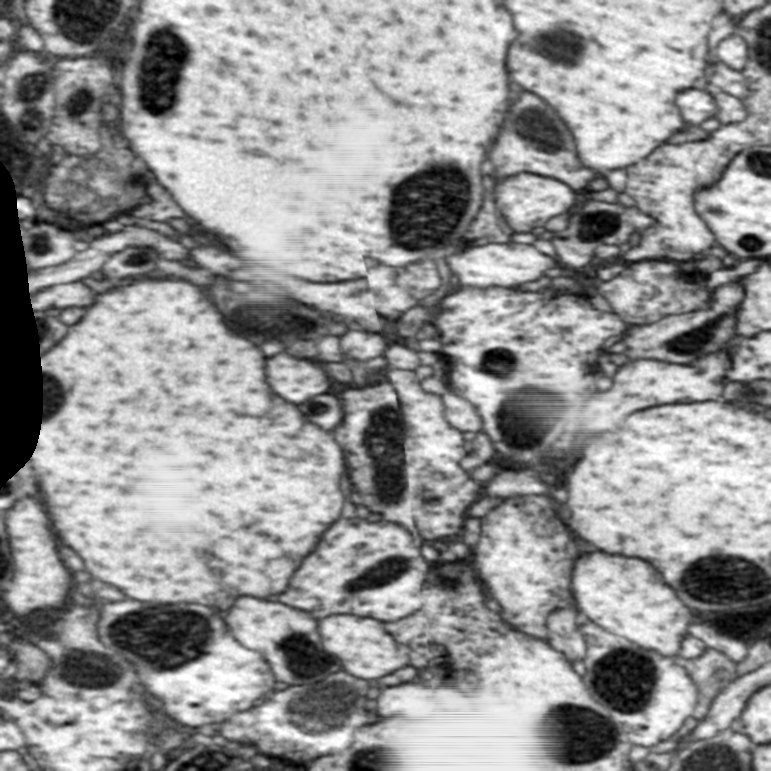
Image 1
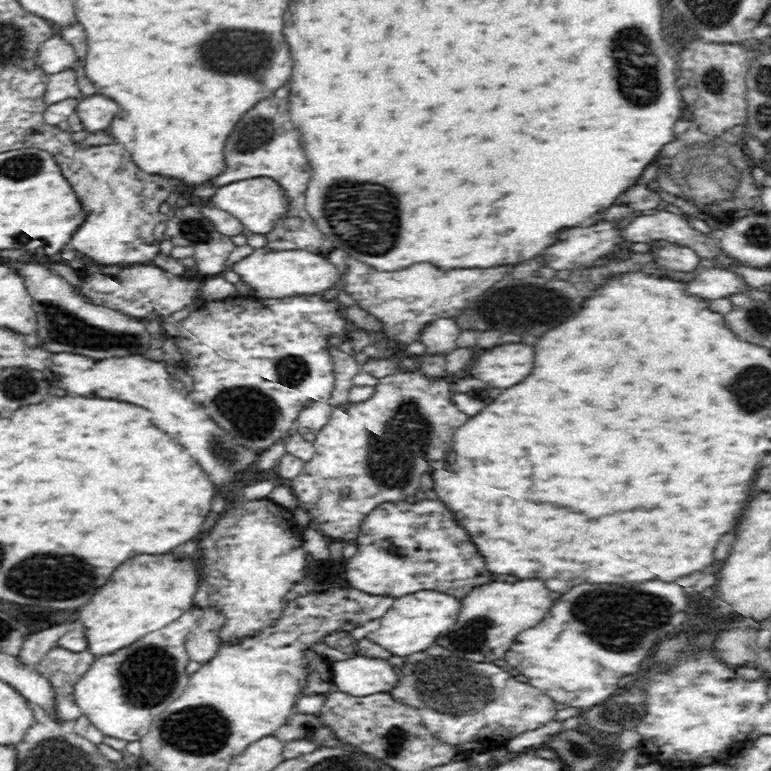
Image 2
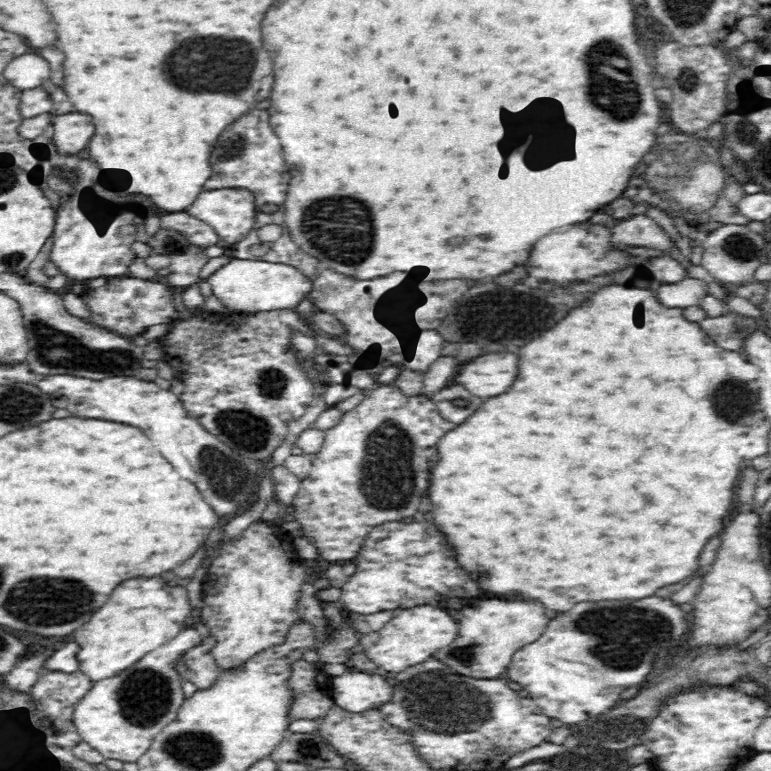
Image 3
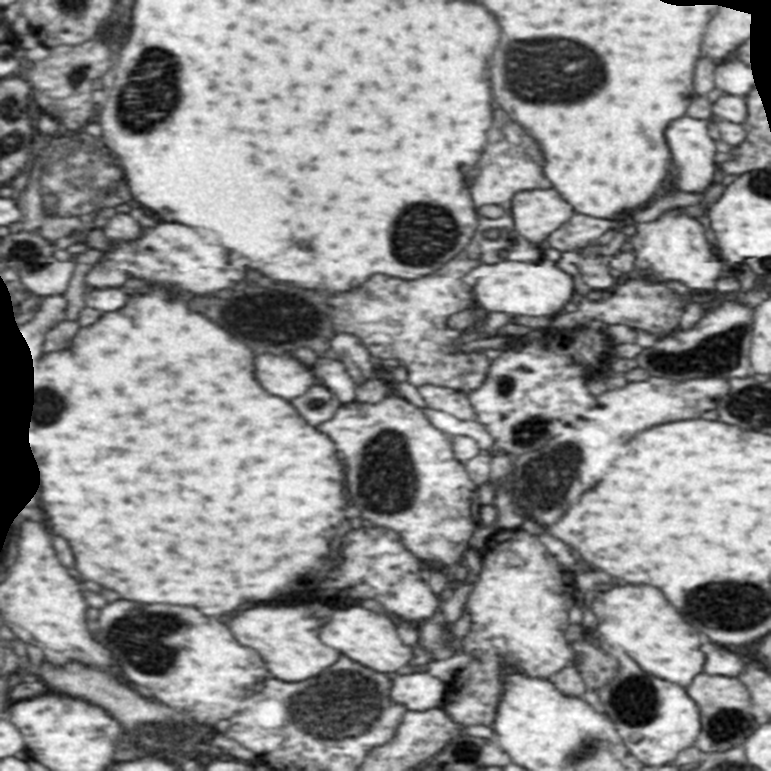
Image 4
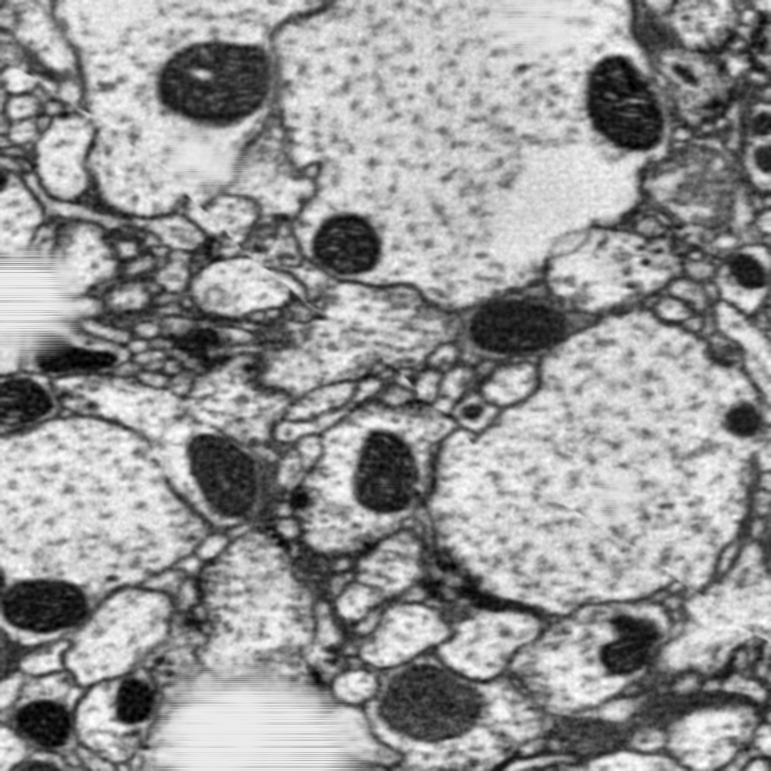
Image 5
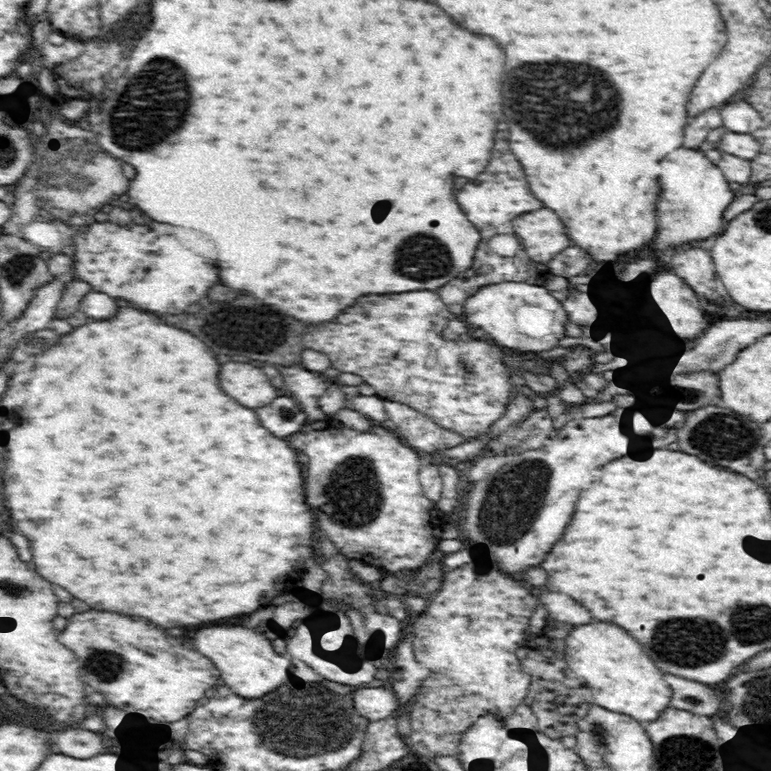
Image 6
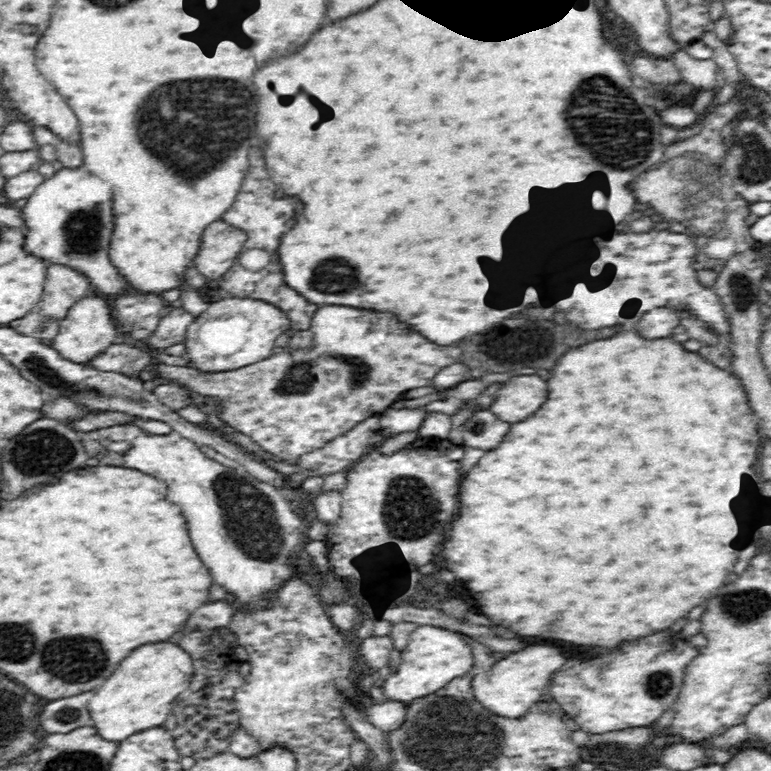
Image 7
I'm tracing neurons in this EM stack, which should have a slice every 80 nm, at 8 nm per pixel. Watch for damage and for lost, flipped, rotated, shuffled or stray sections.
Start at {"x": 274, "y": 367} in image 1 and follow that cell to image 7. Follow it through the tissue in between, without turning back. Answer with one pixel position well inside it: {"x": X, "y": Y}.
{"x": 520, "y": 397}

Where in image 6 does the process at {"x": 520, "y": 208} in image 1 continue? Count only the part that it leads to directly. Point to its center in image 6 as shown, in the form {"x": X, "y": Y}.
{"x": 542, "y": 234}

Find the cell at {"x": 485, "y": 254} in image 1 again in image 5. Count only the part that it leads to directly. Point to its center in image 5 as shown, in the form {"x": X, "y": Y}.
{"x": 226, "y": 289}

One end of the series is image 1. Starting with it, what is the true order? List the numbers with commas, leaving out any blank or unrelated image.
1, 2, 3, 4, 5, 6, 7

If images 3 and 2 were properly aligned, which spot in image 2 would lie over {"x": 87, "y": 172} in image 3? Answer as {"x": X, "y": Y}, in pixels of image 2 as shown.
{"x": 110, "y": 162}

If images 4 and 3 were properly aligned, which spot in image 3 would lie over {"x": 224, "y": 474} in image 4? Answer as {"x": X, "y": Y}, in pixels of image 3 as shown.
{"x": 554, "y": 475}

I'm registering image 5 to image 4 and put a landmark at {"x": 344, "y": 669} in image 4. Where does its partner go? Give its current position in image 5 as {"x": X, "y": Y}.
{"x": 426, "y": 664}

